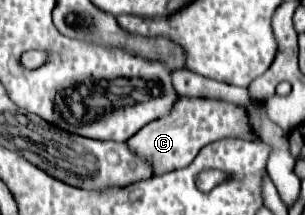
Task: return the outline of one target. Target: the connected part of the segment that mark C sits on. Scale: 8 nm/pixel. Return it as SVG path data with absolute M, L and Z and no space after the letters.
M179 96L167 116L145 124L139 132L135 132L127 140L127 146L139 158L149 160L149 164L153 166L153 174L157 176L157 174L165 174L165 172L189 166L203 146L221 138L257 140L257 136L249 128L245 108L225 100L215 100L215 98Z

